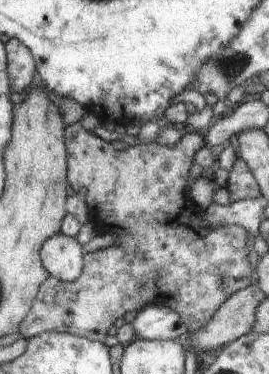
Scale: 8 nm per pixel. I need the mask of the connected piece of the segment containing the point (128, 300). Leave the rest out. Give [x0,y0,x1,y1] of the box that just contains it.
[18,122,252,343]

